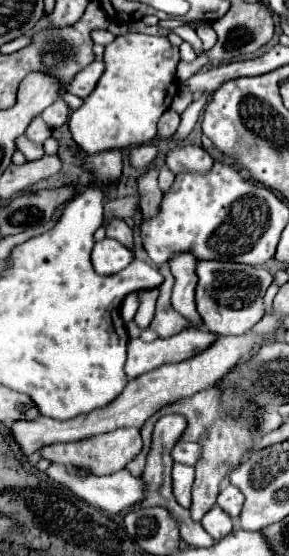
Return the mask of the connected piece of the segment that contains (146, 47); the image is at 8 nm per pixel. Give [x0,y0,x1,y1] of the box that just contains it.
[68,33,178,153]

